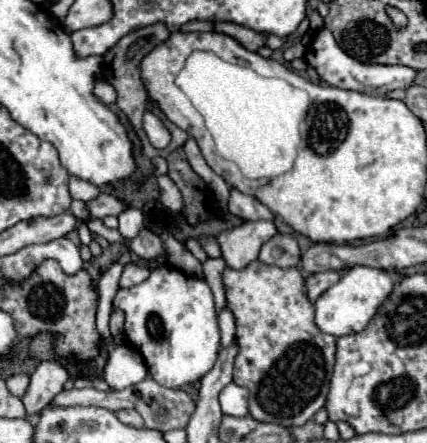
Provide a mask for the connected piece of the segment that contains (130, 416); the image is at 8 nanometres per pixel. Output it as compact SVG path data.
M124 409L124 411L116 411L116 417L126 423L126 425L132 425L132 427L142 427L142 419L140 419L140 413L138 411L132 411L132 409Z

